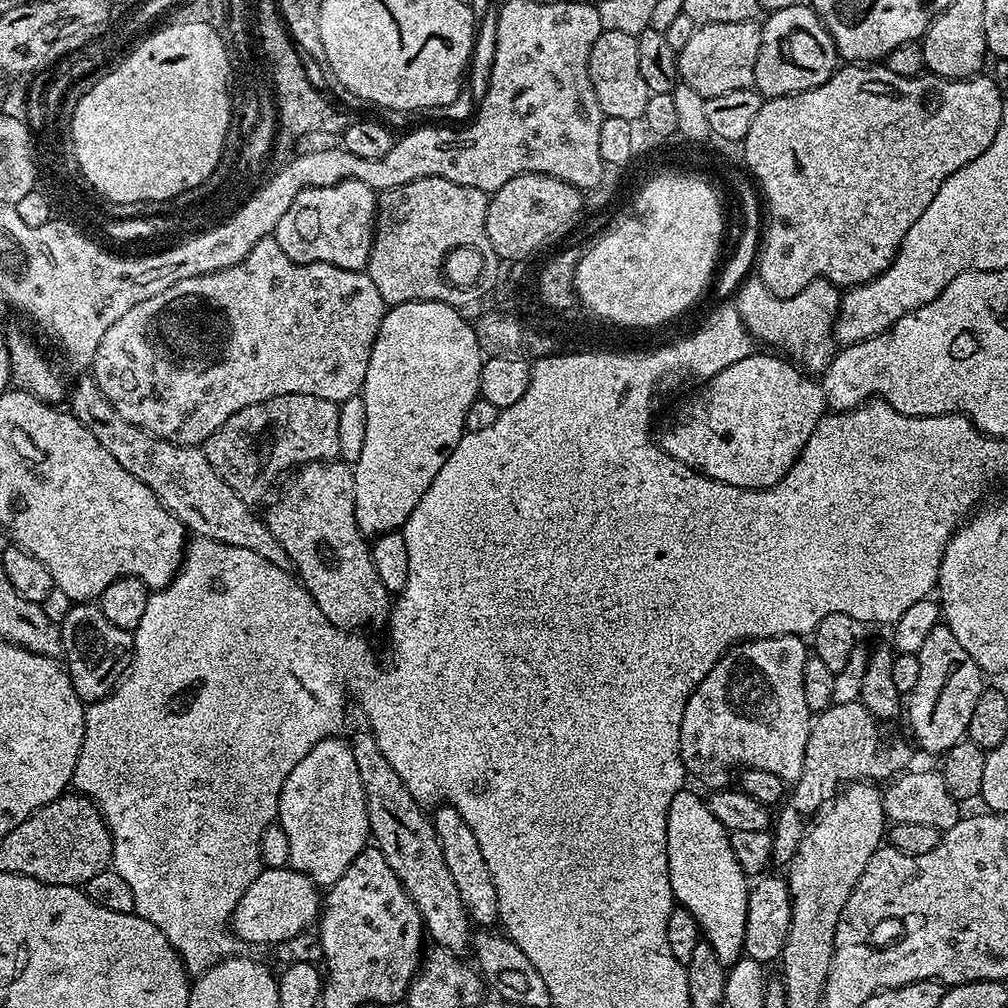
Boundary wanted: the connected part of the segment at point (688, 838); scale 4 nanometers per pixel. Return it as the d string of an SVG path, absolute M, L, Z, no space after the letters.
M681 790L674 794L666 814L666 854L673 901L690 910L700 927L703 943L714 950L718 962L731 966L744 955L746 902L749 877L738 866L730 850L729 831L710 814L707 803L696 792Z

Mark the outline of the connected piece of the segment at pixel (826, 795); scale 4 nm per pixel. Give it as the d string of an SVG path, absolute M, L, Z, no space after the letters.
M859 700L831 703L813 719L812 729L806 738L806 758L802 758L802 774L779 805L780 816L778 812L770 829L773 865L786 866L791 862L812 821L845 786L853 782L888 782L909 767L908 759L913 752L909 741L896 740L891 744L884 740L880 728L870 710L866 710Z

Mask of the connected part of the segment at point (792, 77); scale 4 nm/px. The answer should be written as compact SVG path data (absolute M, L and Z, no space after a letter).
M807 3L786 6L785 9L769 11L768 21L763 21L760 29L760 45L758 46L758 62L754 66L755 89L761 97L771 98L773 96L793 96L806 90L814 90L822 86L831 78L838 67L836 47L825 30L820 15L816 13Z

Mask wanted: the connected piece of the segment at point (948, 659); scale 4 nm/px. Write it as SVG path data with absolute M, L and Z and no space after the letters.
M941 622L926 634L926 640L922 642L918 658L918 686L914 686L912 692L906 696L906 716L908 712L908 724L912 727L911 739L916 739L915 747L924 752L937 752L943 754L949 752L958 741L965 739L970 726L970 713L978 698L986 687L985 673L962 650L958 638L948 629L948 625Z

